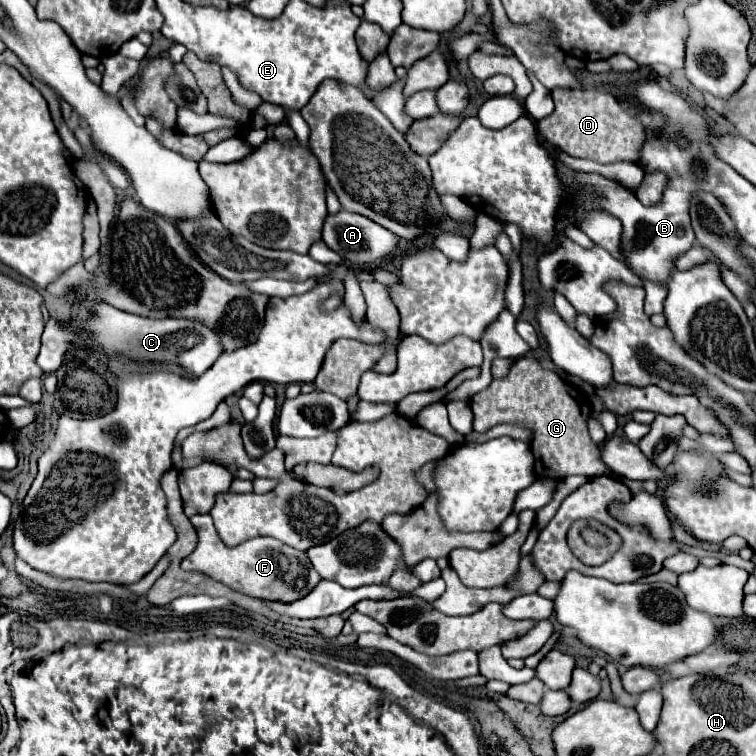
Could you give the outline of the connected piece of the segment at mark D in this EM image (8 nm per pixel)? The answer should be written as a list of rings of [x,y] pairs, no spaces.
[[[556,89],[552,91],[552,99],[554,99],[554,113],[550,117],[544,117],[536,123],[538,133],[554,143],[556,147],[560,147],[562,151],[566,151],[572,157],[584,157],[584,159],[592,159],[598,163],[618,163],[618,161],[630,161],[630,163],[638,163],[638,155],[642,151],[642,143],[646,141],[644,137],[644,127],[638,119],[634,119],[626,109],[622,109],[618,105],[618,101],[604,93],[604,91],[572,91],[572,89]]]

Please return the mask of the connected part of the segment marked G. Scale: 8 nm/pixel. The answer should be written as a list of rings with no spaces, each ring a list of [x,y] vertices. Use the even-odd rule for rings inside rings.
[[[520,357],[512,363],[510,371],[502,379],[492,383],[470,399],[470,405],[478,405],[476,431],[484,433],[500,423],[520,425],[532,431],[534,447],[534,471],[538,477],[564,479],[572,471],[580,471],[584,477],[610,475],[608,467],[600,461],[600,449],[590,439],[586,419],[590,407],[578,399],[578,393],[554,371],[548,371],[534,357]]]

